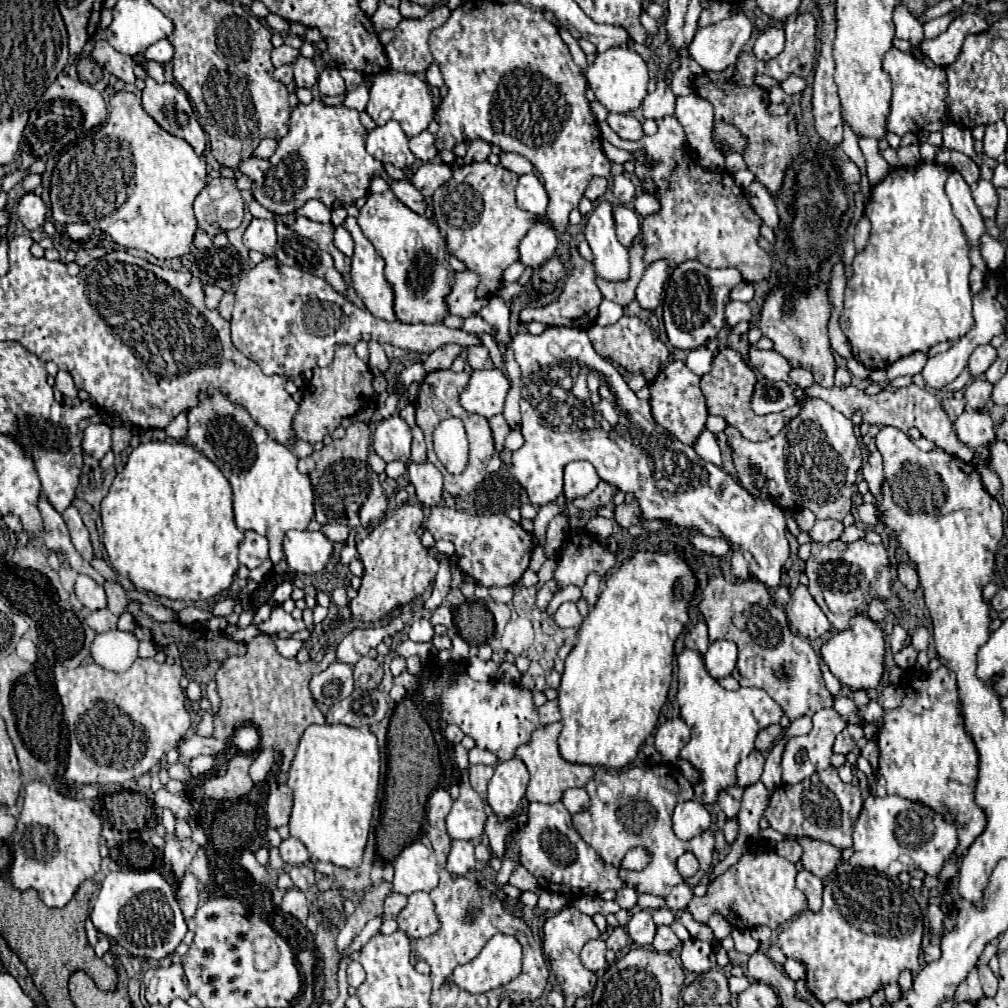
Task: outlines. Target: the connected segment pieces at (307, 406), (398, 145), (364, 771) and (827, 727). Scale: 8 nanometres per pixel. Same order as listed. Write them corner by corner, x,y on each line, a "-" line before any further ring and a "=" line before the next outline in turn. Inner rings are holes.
340,346
336,350
334,362
326,368
316,368
314,370
314,378
310,380
310,388
304,394
298,412
292,420
292,428
294,428
294,436
298,440
316,444
322,442
322,438
326,434
332,434
338,426
342,418
350,418
354,416
374,394
372,388
372,372
368,368
366,362
362,362
352,346
=
396,120
368,132
366,150
380,162
390,162
396,168
408,168
416,162
416,156
408,148
408,136
402,132
=
344,724
308,726
300,738
296,758
288,772
288,786
294,792
294,808
290,814
290,836
298,838
310,852
312,860
332,862
342,868
358,868
373,819
374,802
380,782
380,748
376,736
368,728
350,728
=
834,708
818,710
812,716
812,723
812,730
806,736
794,736
786,742
786,748
782,752
782,762
780,762
784,784
798,784
798,782
810,778
812,774
828,768
830,766
830,756
832,756
832,744
834,744
836,736
848,726
848,722

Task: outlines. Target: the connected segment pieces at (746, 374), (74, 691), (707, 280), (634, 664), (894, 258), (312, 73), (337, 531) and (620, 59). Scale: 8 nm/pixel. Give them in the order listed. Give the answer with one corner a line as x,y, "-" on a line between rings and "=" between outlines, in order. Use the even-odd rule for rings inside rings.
724,346
718,350
718,354
712,360
712,370
708,374
702,376
702,394
706,398
706,406
708,406
708,414
714,416
722,416
730,426
734,426
736,430
740,430
740,434
752,442
760,442
760,440
768,440
774,434
778,434
782,430
782,426
792,420
794,416
798,416
800,406
792,406
786,408
784,412
778,414
768,414
768,416
756,416
750,410
750,396
756,384
756,374
750,368
750,364
742,358
742,354
730,346
=
138,658
126,672
116,674
108,672
96,664
80,664
78,668
64,668
56,664
54,668
56,690
64,708
64,720
68,720
70,730
70,748
68,748
68,766
64,778
76,784
117,784
123,790
144,793
153,799
154,793
150,789
140,788
137,780
150,772
154,766
160,764
162,756
170,752
178,740
184,738
186,730
190,728
190,710
186,708
184,700
186,694
180,686
182,668
178,664
160,664
152,658
=
688,260
674,268
666,296
664,296
664,326
668,340
680,350
694,350
708,340
716,338
724,326
724,308
730,302
730,292
742,282
742,274
736,268
712,270
696,260
=
662,542
658,552
636,552
620,566
598,596
598,604
584,618
578,644
566,658
562,684
558,688
558,704
562,714
560,756
572,764
604,766
606,770
622,770
636,756
640,746
658,724
658,714
666,702
672,682
674,638
684,630
688,620
688,602
692,600
696,580
690,566
678,558
678,550
=
920,162
914,168
890,168
886,178
872,188
864,206
864,216
870,220
872,232
866,248
852,262
852,278
846,282
840,326
852,346
854,358
872,370
888,368
888,364
914,352
928,352
940,342
958,340
974,324
968,286
972,268
970,246
944,192
948,174
950,170
936,162
=
298,56
292,64
294,68
294,82
296,82
296,88
312,88
318,80
318,72
314,68
314,62
304,58
304,56
=
324,526
322,528
322,532
326,534
326,538
332,540
332,542
336,542
336,544
346,542
350,531
351,529
348,526
=
610,48
602,54
598,54
596,62
592,66
588,66
586,70
586,78
588,84
592,88
592,92
596,94
596,100
608,110
608,112
616,112
616,114
630,114
634,112
644,96
648,94
648,68
646,62
642,60
642,56
630,48

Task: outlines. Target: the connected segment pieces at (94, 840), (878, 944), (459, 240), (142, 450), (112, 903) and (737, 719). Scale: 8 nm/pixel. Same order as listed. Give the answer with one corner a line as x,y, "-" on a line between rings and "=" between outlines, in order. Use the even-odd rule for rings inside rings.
40,780
26,784
24,808
10,838
12,886
20,892
34,888
46,906
64,908
72,900
78,886
84,880
94,878
101,868
102,858
98,854
101,830
107,841
118,837
117,830
108,821
104,821
102,827
102,820
84,800
66,798
=
854,868
852,872
846,872
846,874
836,874
834,878
830,878
824,886
824,902
822,902
822,908
820,912
810,912
810,910
804,910
802,914
798,914
792,922
788,922
780,934
776,936
776,946
788,956
788,958
794,958
794,960
800,960
804,966
806,966
806,986
808,990
812,992
812,996
816,996
822,1004
828,1004
830,1000
842,1000
842,1002
856,1002
856,1000
862,1000
862,998
870,998
874,992
882,990
886,984
890,982
896,982
900,972
902,970
910,970
912,974
920,970
920,964
918,964
918,956
920,956
920,942
922,942
922,932
924,932
924,924
922,924
922,912
920,912
920,906
918,902
896,882
892,882
890,878
878,874
878,872
870,872
866,868
=
472,162
452,172
452,178
442,184
432,196
434,222
446,236
448,252
454,254
468,270
480,276
488,294
494,294
502,284
502,272
518,260
518,244
534,226
536,216
520,210
514,200
518,174
492,166
490,162
=
151,441
140,444
136,450
132,450
124,470
120,474
116,474
116,478
110,486
110,492
102,500
102,528
104,528
102,542
106,546
112,568
122,578
128,578
138,590
148,590
158,596
166,596
170,600
204,600
204,598
212,598
212,596
220,594
222,590
228,590
234,582
234,574
238,570
238,546
240,546
240,540
244,538
244,534
234,524
232,488
230,484
226,484
226,478
222,476
222,472
218,470
218,466
214,462
206,460
206,456
202,456
202,452
184,444
183,441
=
118,870
110,872
90,912
98,932
114,938
132,956
146,960
162,960
176,950
186,936
186,922
180,912
172,886
154,870
=
684,648
678,654
678,694
680,718
692,730
690,742
682,748
680,758
688,760
700,772
700,786
694,786
696,800
712,804
718,792
734,786
736,764
754,750
756,734
770,726
780,724
782,708
760,688
742,688
736,692
724,690
708,672
700,652

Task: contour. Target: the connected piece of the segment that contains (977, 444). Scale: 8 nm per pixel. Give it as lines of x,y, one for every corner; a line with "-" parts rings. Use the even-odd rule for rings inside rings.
966,408
954,422
954,430
958,438
976,450
978,462
986,464
988,460
988,444
996,438
994,424
988,412
984,410
970,410

